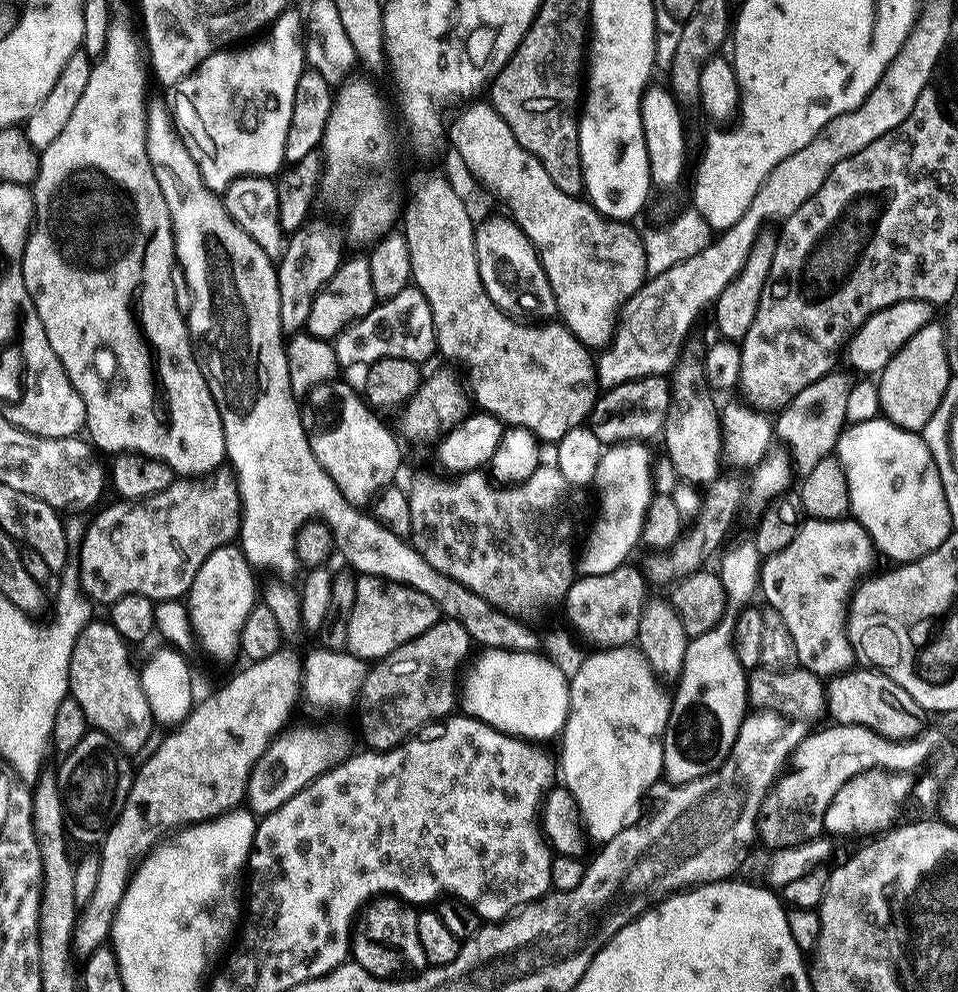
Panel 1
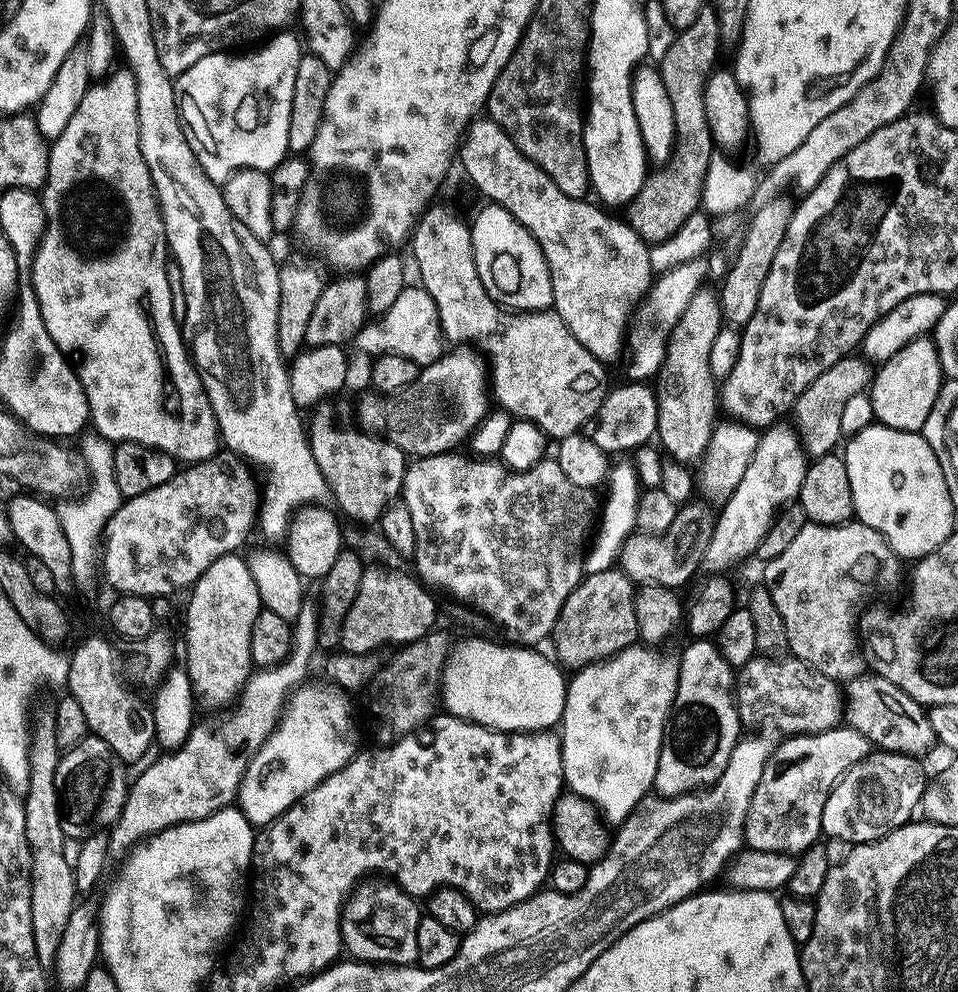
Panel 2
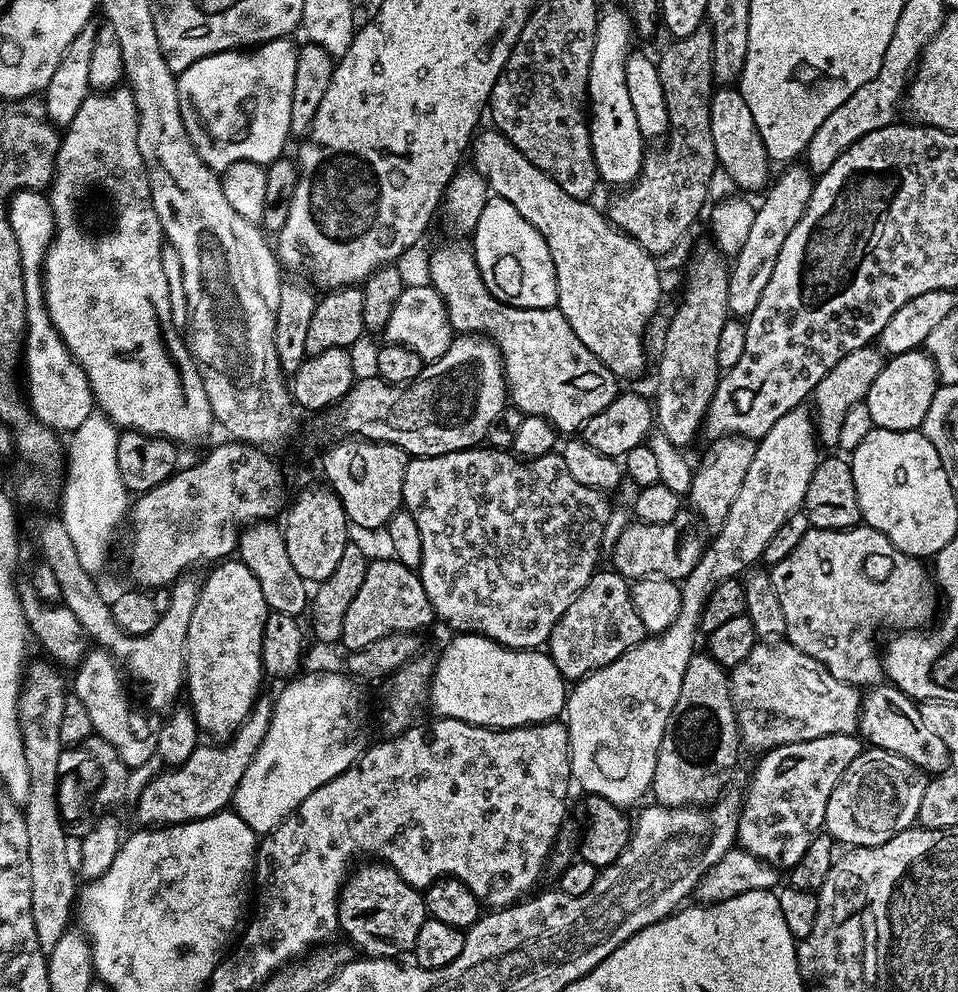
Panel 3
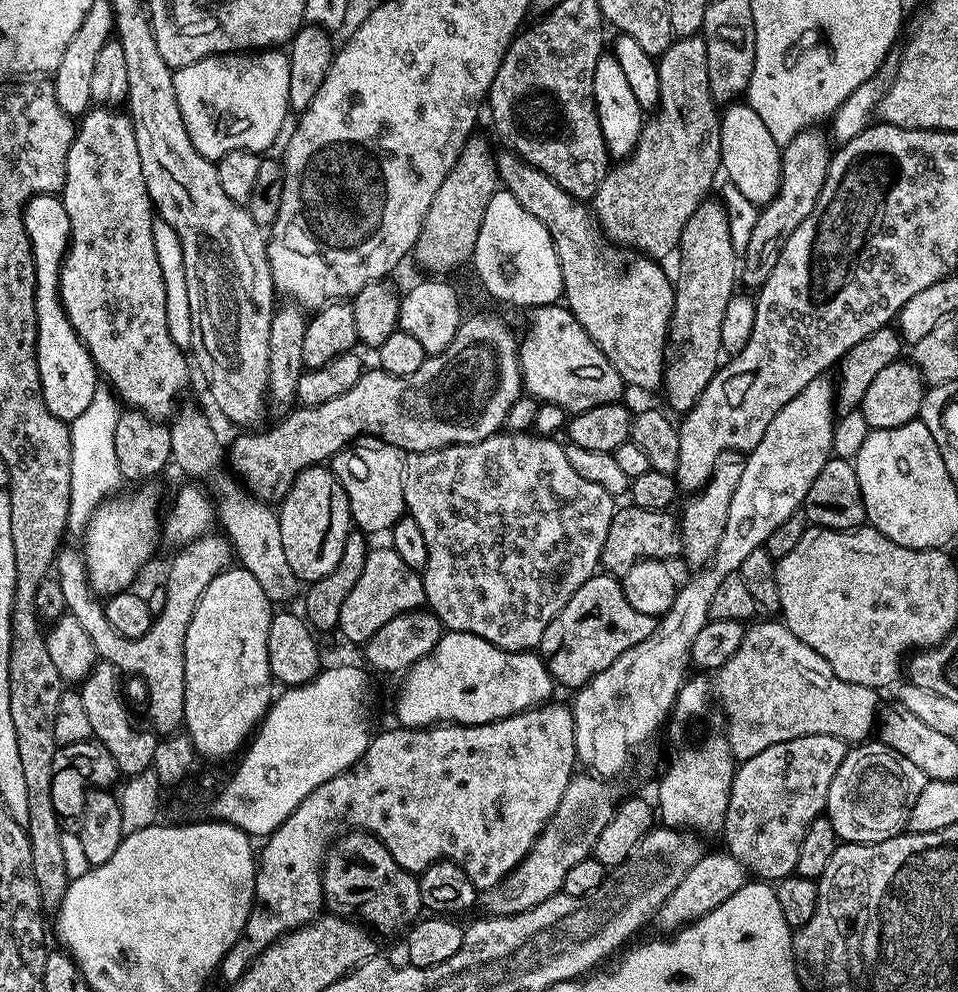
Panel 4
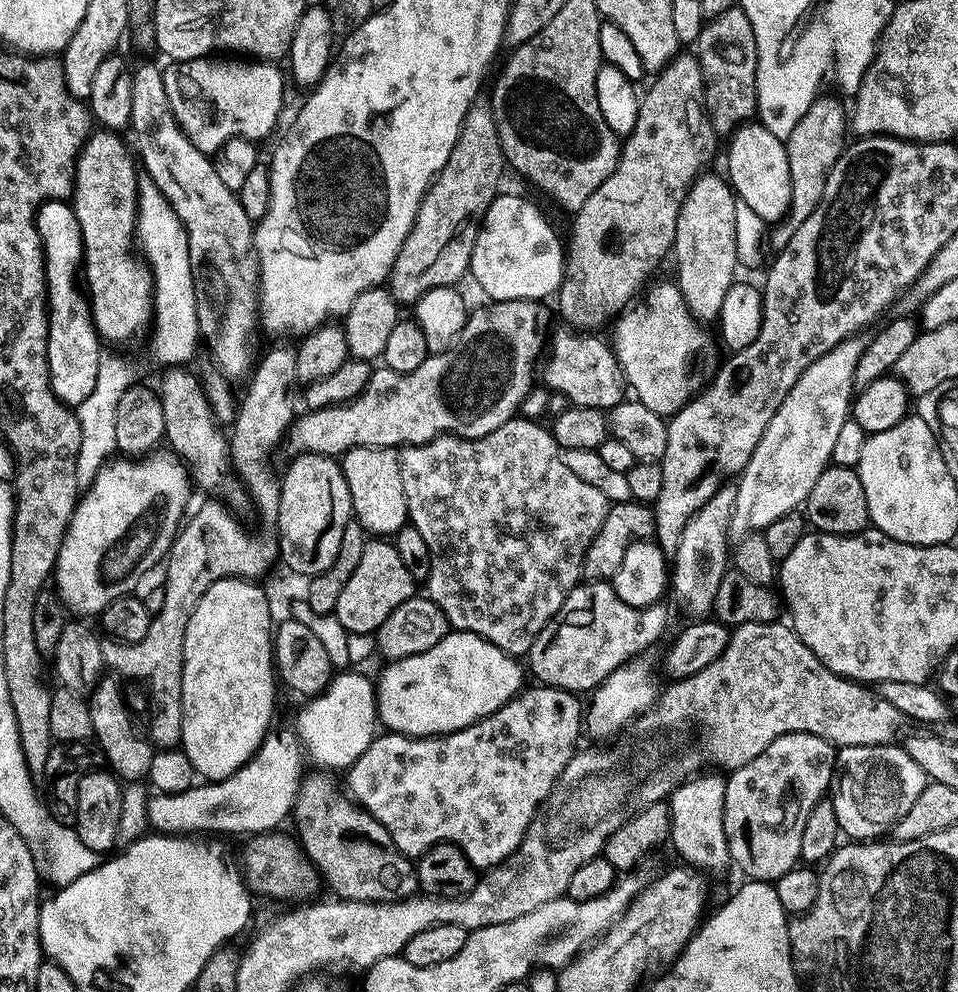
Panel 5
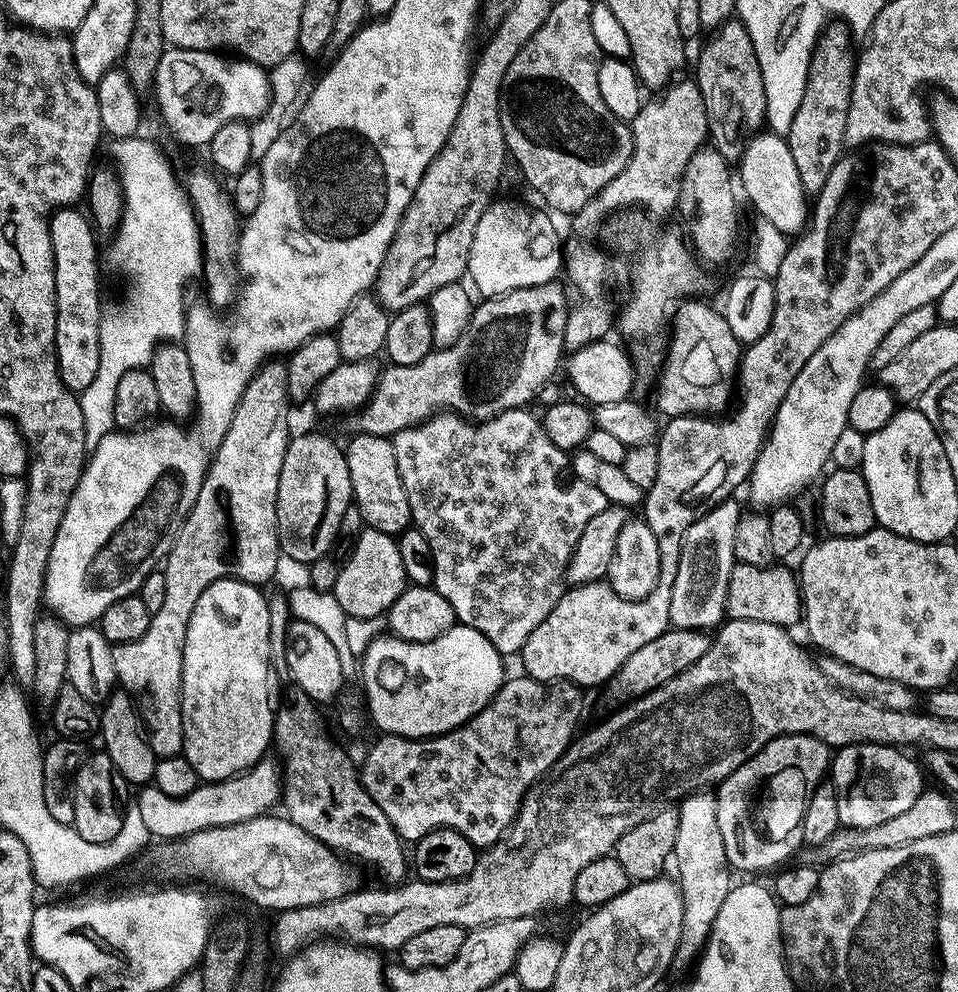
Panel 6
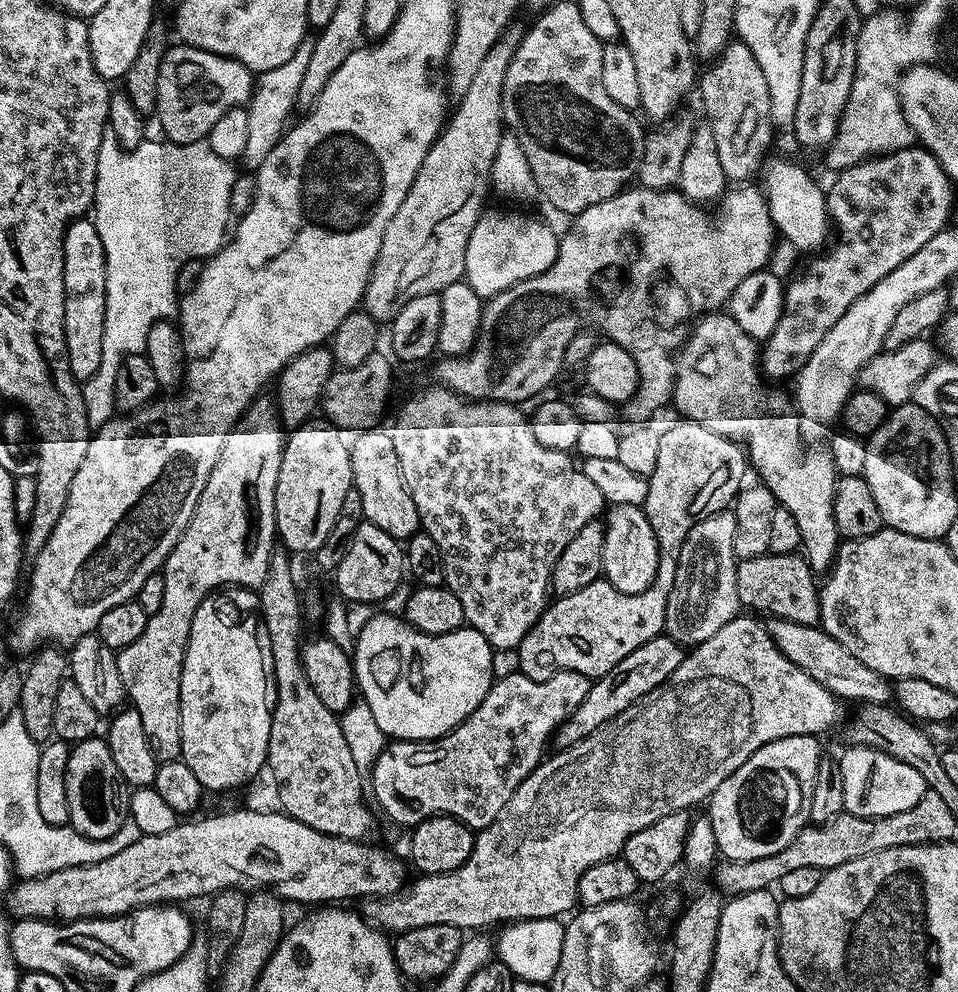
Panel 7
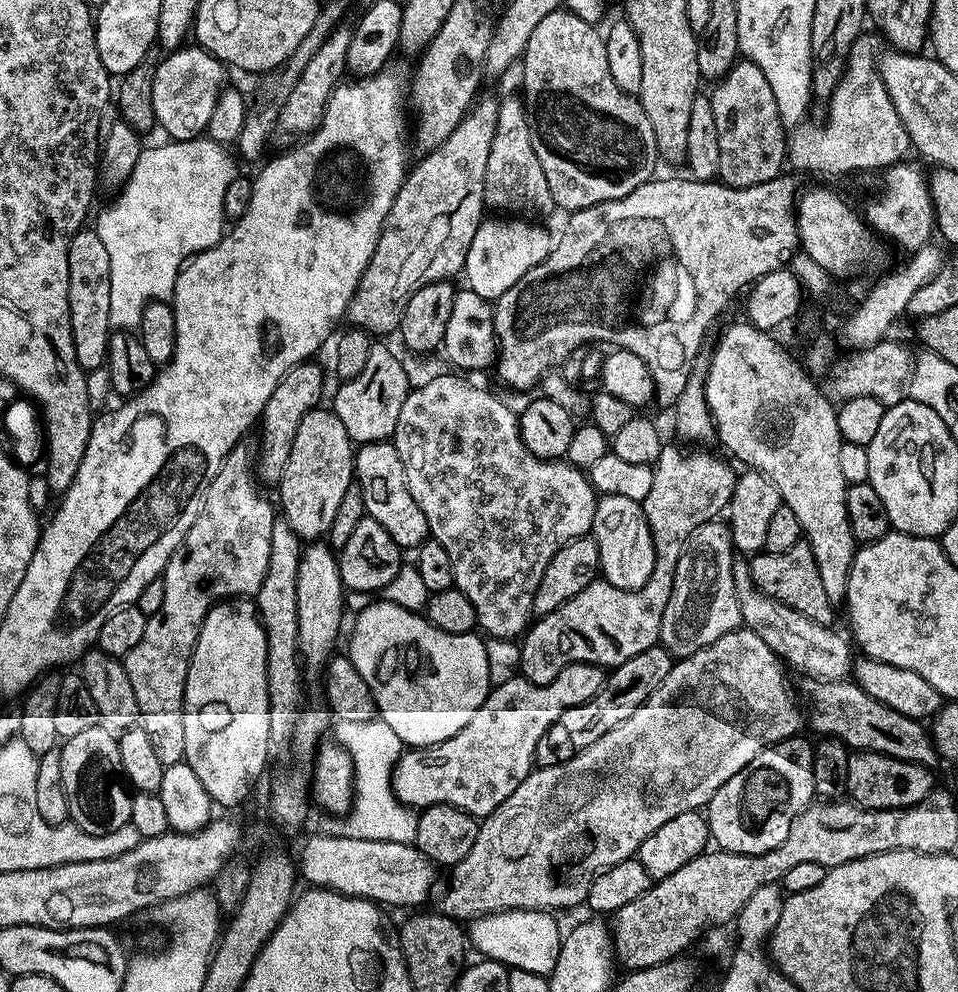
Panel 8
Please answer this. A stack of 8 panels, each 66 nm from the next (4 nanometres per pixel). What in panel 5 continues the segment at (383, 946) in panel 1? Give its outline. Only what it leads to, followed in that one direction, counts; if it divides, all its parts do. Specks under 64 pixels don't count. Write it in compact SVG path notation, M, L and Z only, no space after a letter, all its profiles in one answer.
M312 770L303 777L300 789L297 791L294 807L296 828L300 831L299 843L307 857L316 866L317 872L325 885L333 888L335 895L341 900L361 900L362 902L394 902L405 900L407 896L417 895L416 865L407 856L403 856L394 846L394 838L378 822L378 818L371 816L367 810L361 808L351 795L346 794L343 787L336 785L331 771Z

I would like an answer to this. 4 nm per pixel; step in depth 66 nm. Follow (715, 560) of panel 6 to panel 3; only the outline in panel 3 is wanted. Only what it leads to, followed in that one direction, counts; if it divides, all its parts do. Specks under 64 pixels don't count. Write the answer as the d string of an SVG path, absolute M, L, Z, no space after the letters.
M720 436L717 438L717 440L711 441L711 443L707 445L709 448L705 450L704 457L702 457L700 460L700 465L695 465L694 471L692 473L692 484L688 487L686 493L687 503L688 500L690 503L692 503L692 505L690 505L691 511L695 513L701 525L703 525L705 529L712 528L711 530L719 530L719 528L721 528L721 526L723 526L726 522L726 514L730 514L730 506L734 502L734 498L738 498L738 490L742 490L742 482L746 482L746 470L750 470L750 462L754 462L756 445L757 441L751 440L749 436Z

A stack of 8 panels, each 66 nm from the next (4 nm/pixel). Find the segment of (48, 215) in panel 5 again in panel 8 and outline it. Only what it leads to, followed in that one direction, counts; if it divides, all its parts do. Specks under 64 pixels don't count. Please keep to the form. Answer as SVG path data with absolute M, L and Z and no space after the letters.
M81 230L72 236L68 251L68 301L78 366L82 366L85 373L105 367L108 340L114 331L110 322L110 254L95 230Z

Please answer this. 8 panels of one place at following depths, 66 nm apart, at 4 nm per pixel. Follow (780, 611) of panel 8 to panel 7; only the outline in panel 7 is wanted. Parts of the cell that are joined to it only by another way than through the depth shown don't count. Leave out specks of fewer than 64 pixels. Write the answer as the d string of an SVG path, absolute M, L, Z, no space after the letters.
M775 618L769 619L766 627L778 650L782 650L782 654L786 654L786 658L790 658L794 666L806 670L806 674L810 674L814 682L826 686L826 690L833 692L841 701L860 700L861 705L893 703L894 688L888 677L880 676L870 670L870 666L858 662L858 658L854 658L854 654L850 654L850 650L846 650L840 640L830 638L830 634L826 634L823 628Z

